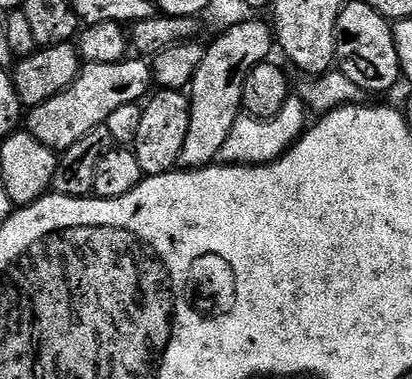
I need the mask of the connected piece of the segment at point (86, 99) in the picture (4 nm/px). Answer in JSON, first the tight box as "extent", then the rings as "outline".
{"extent":[24,57,152,153],"outline":[[[127,57],[119,63],[91,63],[68,89],[44,101],[44,105],[29,108],[24,127],[36,141],[40,141],[40,145],[48,145],[48,149],[61,153],[92,133],[92,129],[103,126],[120,105],[145,100],[151,90],[149,87],[152,87],[152,67],[145,58]]]}

